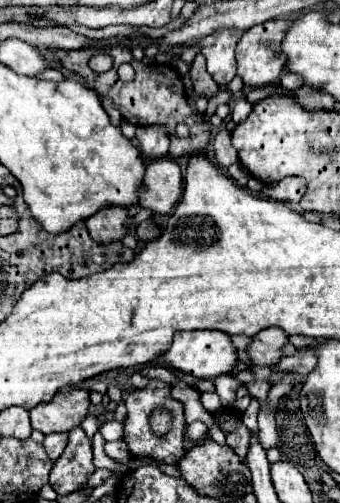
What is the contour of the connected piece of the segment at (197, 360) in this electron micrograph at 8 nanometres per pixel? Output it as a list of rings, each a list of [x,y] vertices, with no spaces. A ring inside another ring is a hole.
[[[178,331],[174,335],[174,343],[170,351],[164,355],[164,363],[184,371],[192,373],[194,379],[214,379],[222,373],[232,373],[238,363],[238,351],[230,339],[230,335],[220,331]]]

